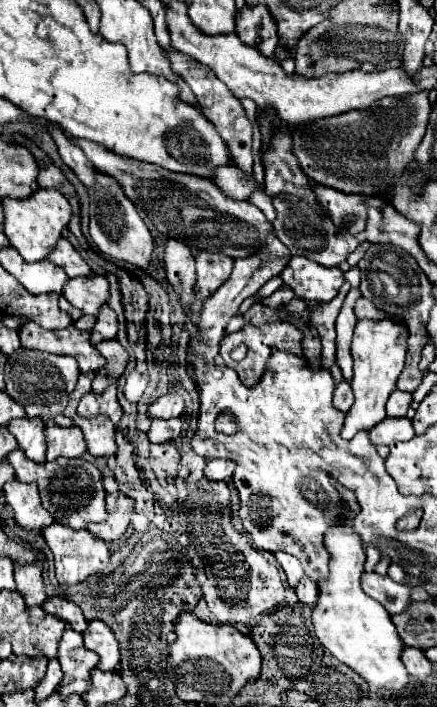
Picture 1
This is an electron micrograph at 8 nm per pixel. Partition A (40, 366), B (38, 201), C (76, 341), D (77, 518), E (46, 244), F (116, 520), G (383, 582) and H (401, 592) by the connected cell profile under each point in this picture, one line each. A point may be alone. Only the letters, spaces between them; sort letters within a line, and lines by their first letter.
A
B E
C
D
F
G H

